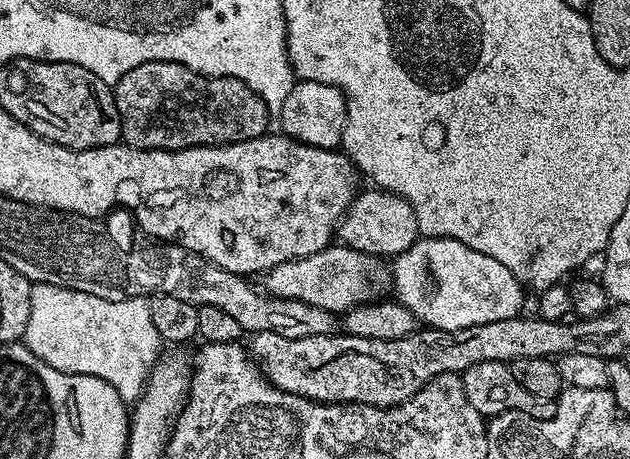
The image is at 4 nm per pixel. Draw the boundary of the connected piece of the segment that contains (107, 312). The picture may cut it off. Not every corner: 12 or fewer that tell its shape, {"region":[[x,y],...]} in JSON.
{"region":[[30,284],[25,347],[137,403],[163,350],[145,298]]}

